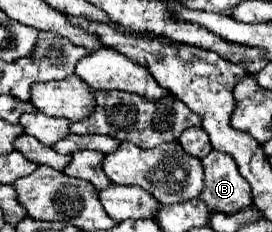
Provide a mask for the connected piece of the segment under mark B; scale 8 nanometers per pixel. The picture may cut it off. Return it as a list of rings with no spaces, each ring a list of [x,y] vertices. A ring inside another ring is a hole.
[[[212,149],[202,159],[202,167],[204,167],[204,189],[200,193],[200,199],[212,211],[232,215],[252,205],[248,181],[240,175],[232,155]]]

